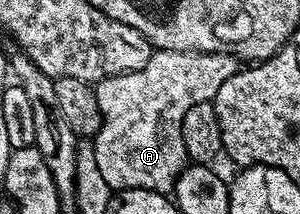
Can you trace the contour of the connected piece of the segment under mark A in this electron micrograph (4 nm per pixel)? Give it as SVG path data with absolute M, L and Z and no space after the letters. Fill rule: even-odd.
M161 49L153 52L152 58L138 71L119 73L95 82L98 111L102 111L102 127L97 131L92 146L94 159L102 170L102 179L114 190L149 189L155 193L171 194L176 187L176 178L185 169L188 152L182 143L182 119L186 111L198 103L215 102L218 87L226 83L238 71L237 58L228 53L191 53Z

